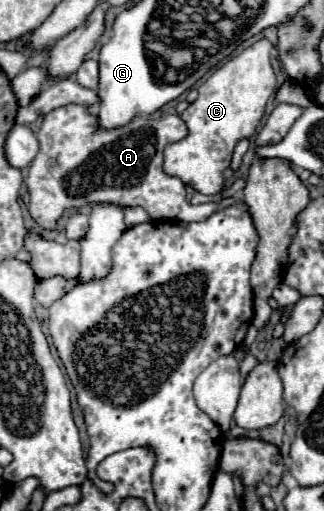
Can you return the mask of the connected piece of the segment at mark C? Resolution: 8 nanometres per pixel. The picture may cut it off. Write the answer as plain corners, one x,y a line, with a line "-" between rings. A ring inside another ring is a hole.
258,40
198,86
198,98
180,114
190,134
164,150
164,170
168,174
178,176
202,194
218,194
224,188
222,170
230,166
234,146
256,132
266,102
276,92
276,76
270,62
272,50
274,44
270,40

